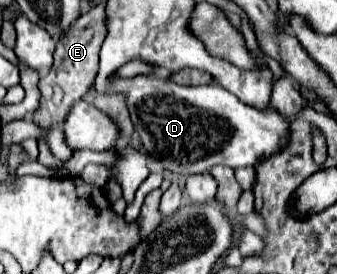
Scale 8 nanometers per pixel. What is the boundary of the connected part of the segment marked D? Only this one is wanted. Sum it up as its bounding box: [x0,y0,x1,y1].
[111,75,289,177]

